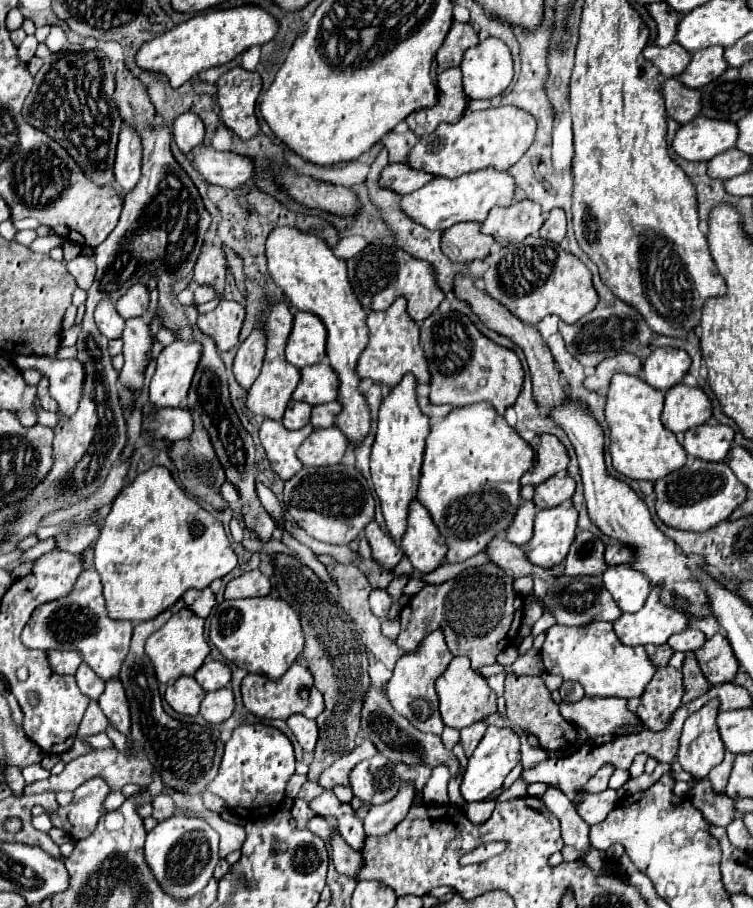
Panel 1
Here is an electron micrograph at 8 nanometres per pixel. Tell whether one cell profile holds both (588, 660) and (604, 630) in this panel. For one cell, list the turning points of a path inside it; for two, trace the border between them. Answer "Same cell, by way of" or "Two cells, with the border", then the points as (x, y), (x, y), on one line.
Same cell, by way of (598, 645)

